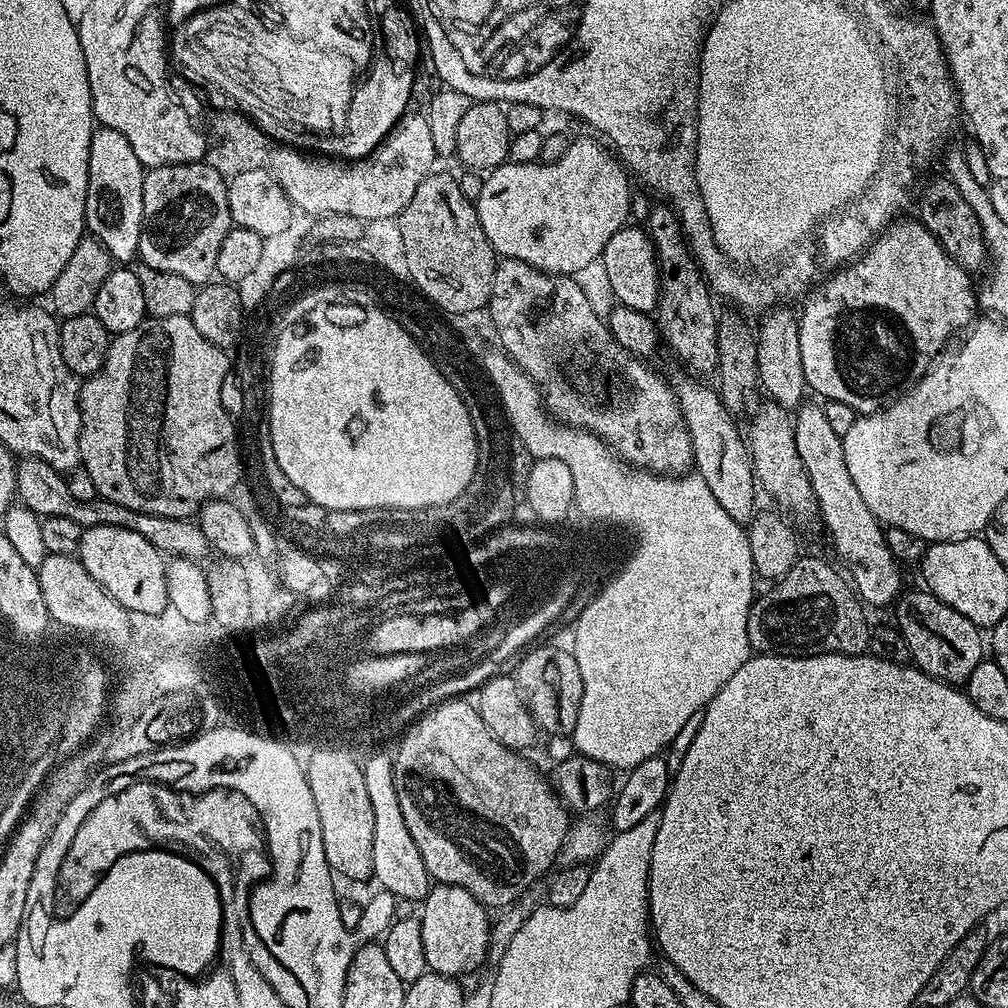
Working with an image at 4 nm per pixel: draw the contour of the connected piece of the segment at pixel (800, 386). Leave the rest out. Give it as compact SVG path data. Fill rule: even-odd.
M777 306L771 309L763 317L765 319L760 324L760 332L756 339L757 348L757 374L759 376L759 387L762 389L769 401L773 404L780 405L781 408L789 410L795 410L805 401L806 389L808 383L806 382L806 374L802 370L802 350L798 346L798 334L800 333L800 321L795 311L791 312L791 307L788 306Z

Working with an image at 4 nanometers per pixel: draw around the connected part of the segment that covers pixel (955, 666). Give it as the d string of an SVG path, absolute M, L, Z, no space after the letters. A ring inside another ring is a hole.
M927 590L919 591L905 591L894 604L894 609L896 608L894 624L909 647L911 663L921 672L933 676L935 680L941 680L943 684L967 685L970 674L974 674L974 666L978 666L986 656L986 640L985 637L984 640L980 637L983 636L981 629L977 628L974 622L970 622L970 618L958 614L958 610L946 606L946 602L942 602L934 593Z

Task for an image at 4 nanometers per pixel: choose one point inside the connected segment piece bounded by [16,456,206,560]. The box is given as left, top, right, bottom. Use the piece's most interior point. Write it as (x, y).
(39, 487)

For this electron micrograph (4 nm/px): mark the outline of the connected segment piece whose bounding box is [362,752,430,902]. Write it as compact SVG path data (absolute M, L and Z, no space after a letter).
M376 752L362 764L366 790L370 793L370 806L374 809L374 866L372 876L383 891L389 892L397 900L423 901L430 887L430 877L410 830L406 830L406 818L402 818L402 806L398 806L398 790L394 790L392 756Z

